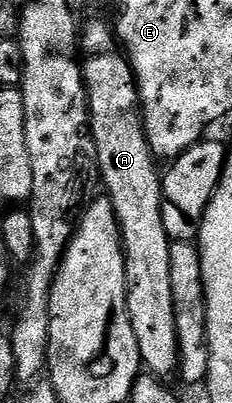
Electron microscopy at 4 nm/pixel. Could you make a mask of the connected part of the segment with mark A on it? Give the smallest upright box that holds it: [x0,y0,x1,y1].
[82,53,179,380]

